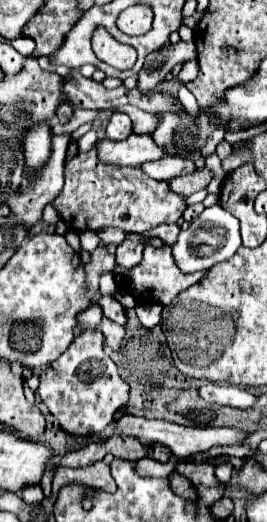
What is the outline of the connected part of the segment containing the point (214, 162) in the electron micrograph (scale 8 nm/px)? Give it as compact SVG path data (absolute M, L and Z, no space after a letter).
M216 153L208 156L205 159L205 165L211 170L213 177L225 177L226 173L224 172L221 166L221 160L219 159Z

